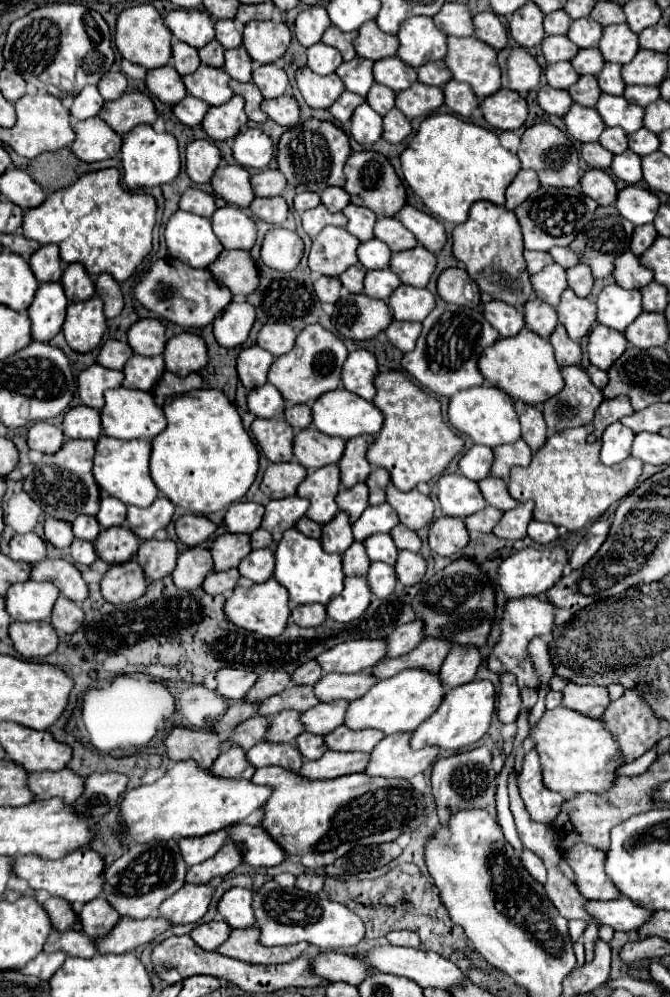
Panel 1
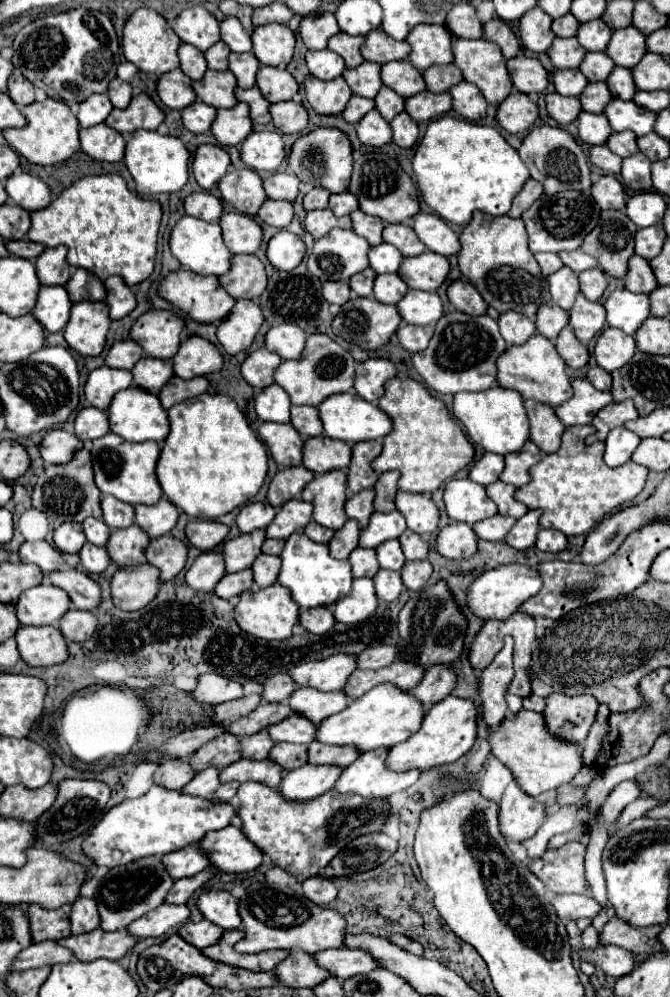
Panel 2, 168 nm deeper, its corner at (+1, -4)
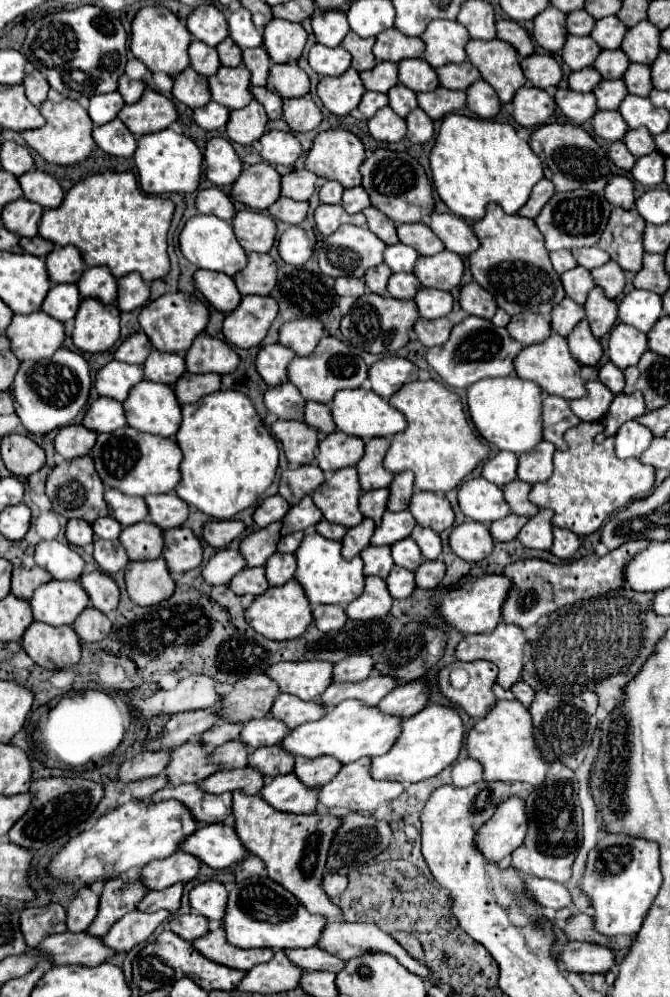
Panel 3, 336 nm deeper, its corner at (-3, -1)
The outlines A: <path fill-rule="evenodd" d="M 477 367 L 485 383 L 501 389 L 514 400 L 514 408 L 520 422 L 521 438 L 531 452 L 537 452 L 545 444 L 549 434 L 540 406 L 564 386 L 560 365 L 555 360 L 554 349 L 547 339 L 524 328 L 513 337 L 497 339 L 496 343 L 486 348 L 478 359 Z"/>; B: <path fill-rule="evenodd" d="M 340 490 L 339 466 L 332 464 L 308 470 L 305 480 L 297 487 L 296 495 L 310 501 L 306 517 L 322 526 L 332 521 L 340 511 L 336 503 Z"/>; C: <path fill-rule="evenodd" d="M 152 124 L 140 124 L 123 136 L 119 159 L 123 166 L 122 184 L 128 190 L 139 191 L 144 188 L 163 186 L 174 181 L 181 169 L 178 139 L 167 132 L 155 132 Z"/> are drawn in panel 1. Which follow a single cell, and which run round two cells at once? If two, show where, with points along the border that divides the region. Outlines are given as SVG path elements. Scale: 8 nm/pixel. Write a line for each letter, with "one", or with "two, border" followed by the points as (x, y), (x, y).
A: two, border (514, 400), (518, 399), (538, 407)
B: one
C: one

